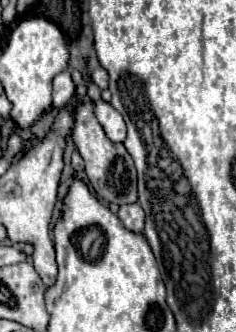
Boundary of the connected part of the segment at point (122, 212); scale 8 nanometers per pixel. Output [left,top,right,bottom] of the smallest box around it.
[118,203,144,233]

